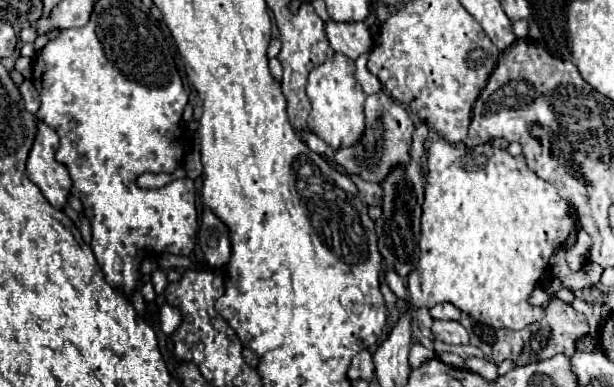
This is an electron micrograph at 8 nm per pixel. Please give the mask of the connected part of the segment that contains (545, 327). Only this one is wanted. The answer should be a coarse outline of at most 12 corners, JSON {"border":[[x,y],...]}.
{"border":[[552,299],[542,321],[498,329],[492,361],[572,355],[588,321]]}

